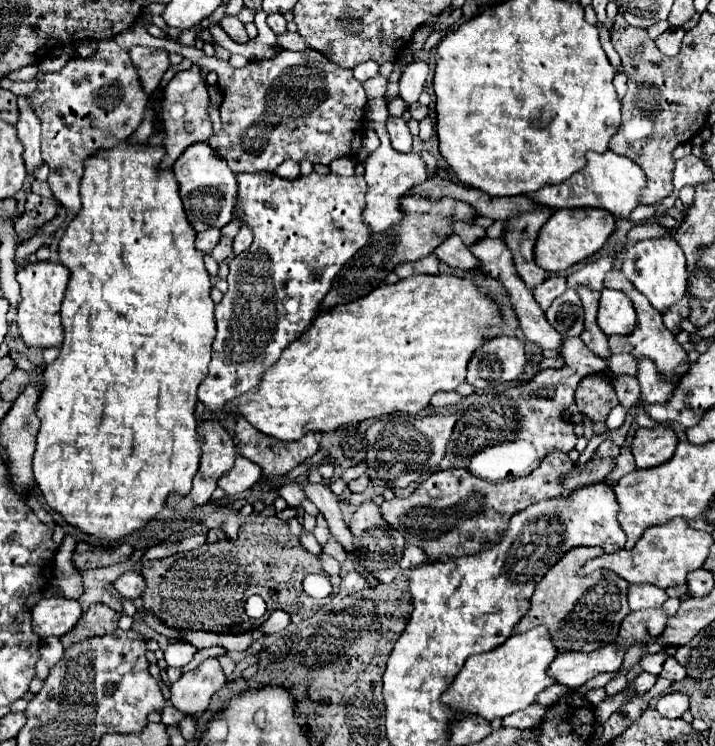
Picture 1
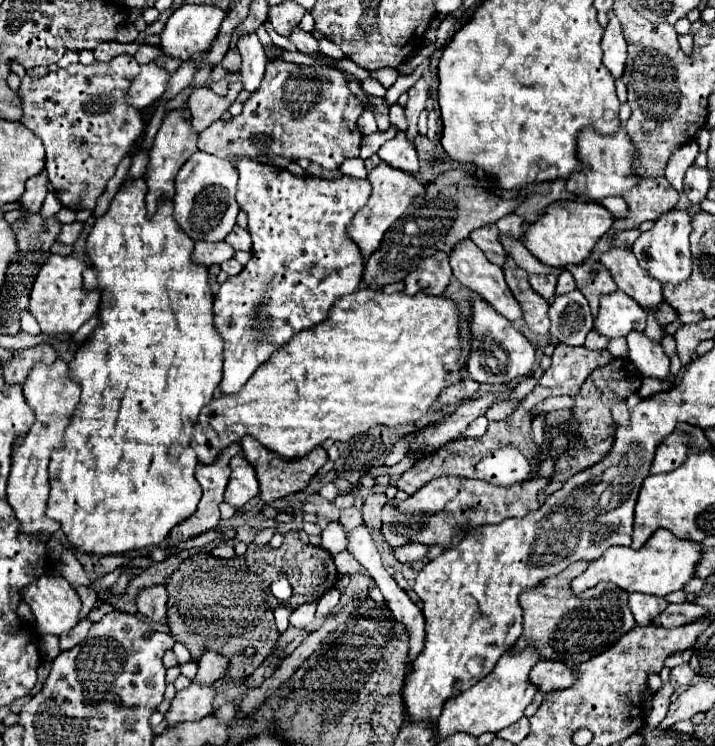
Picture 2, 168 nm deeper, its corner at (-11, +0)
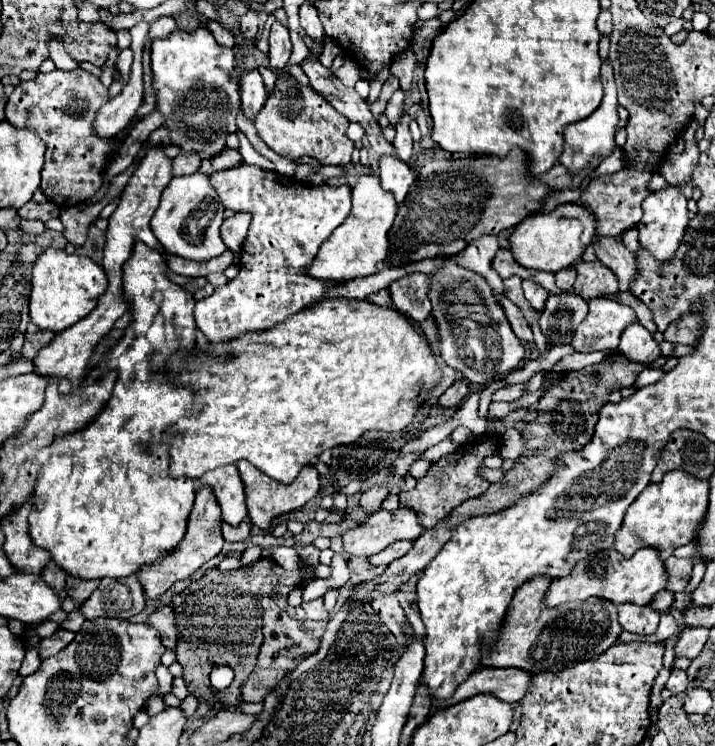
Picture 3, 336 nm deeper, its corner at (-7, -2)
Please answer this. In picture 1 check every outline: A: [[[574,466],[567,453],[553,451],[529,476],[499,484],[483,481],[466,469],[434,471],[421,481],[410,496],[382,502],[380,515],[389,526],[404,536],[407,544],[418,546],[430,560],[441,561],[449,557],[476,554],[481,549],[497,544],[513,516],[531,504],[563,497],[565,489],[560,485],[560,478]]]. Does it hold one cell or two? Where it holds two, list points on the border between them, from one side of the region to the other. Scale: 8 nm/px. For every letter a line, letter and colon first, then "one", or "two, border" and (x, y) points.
A: one

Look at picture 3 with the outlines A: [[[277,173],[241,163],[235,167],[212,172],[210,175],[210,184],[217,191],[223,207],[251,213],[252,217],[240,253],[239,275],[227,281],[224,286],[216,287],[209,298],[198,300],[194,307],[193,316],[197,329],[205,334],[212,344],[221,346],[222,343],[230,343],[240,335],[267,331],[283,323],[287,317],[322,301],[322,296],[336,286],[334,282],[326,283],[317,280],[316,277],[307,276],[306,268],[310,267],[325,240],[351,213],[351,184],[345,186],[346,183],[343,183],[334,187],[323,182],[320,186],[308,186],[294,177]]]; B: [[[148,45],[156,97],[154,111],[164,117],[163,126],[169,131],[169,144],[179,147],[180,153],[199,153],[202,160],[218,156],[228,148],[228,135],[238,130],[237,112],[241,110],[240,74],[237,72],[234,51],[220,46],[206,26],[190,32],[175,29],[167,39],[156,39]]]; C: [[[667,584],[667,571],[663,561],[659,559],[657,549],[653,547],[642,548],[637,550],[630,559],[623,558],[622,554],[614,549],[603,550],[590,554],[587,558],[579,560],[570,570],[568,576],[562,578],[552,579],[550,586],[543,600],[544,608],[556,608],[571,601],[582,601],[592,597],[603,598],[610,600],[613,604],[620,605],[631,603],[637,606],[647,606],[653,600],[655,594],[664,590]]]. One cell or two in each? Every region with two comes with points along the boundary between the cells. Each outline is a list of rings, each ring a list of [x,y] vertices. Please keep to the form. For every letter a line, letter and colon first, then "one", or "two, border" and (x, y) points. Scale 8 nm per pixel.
A: one
B: one
C: one

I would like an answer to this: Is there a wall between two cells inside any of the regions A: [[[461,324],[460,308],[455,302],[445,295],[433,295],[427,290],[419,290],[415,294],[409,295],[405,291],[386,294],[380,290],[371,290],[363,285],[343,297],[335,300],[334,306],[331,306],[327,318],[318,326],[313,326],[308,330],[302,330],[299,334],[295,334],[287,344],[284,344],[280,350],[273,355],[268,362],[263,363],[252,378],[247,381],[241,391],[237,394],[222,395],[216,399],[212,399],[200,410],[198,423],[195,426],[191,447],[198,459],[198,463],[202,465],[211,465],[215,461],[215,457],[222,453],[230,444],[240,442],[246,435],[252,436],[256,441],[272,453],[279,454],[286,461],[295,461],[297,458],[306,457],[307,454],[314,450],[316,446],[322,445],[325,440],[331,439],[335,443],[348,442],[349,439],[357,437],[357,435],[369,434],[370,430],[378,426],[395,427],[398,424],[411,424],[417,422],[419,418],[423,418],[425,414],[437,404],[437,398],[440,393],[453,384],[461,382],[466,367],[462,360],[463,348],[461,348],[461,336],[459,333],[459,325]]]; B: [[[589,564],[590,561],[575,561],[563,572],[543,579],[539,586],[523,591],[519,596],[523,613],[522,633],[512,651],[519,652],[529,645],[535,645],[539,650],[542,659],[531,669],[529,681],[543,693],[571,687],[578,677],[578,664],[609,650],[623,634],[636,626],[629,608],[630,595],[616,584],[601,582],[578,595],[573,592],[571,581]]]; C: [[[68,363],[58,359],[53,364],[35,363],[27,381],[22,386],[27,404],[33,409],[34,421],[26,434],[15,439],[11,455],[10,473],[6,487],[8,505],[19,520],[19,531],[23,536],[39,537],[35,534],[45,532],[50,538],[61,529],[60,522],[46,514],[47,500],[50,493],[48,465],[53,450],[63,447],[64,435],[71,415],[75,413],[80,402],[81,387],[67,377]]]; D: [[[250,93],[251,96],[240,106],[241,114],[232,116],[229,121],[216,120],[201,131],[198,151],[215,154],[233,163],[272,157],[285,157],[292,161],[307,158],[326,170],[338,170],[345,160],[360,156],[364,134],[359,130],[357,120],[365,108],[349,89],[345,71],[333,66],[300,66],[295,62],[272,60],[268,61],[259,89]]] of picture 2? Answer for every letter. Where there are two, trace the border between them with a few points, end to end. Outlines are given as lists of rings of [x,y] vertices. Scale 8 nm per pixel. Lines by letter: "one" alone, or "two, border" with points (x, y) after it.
A: one
B: two, border (542, 659), (565, 661), (576, 666)
C: one
D: one

